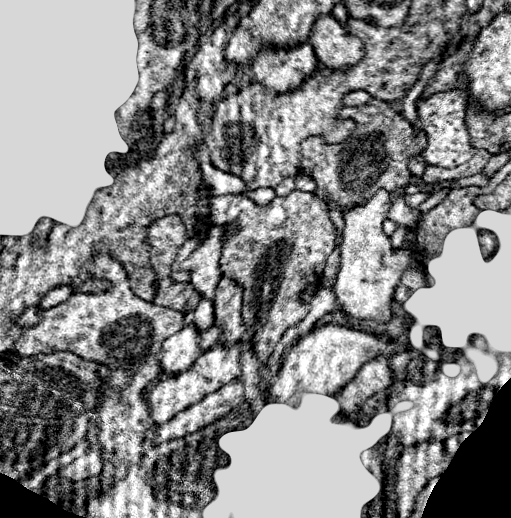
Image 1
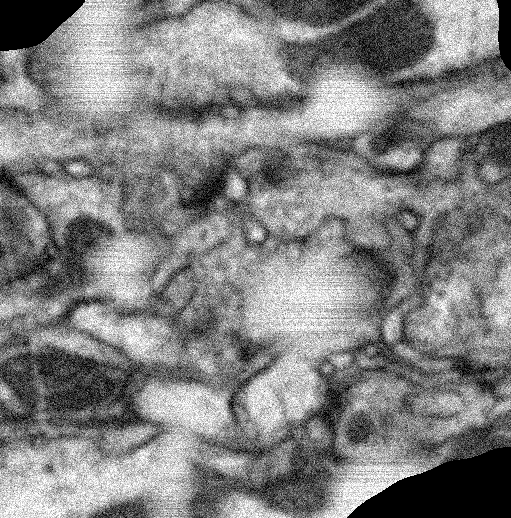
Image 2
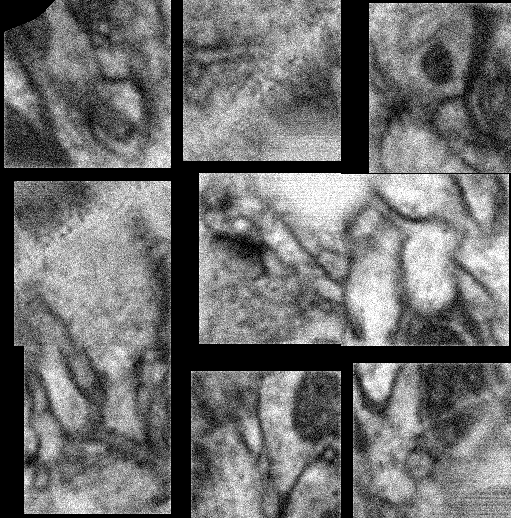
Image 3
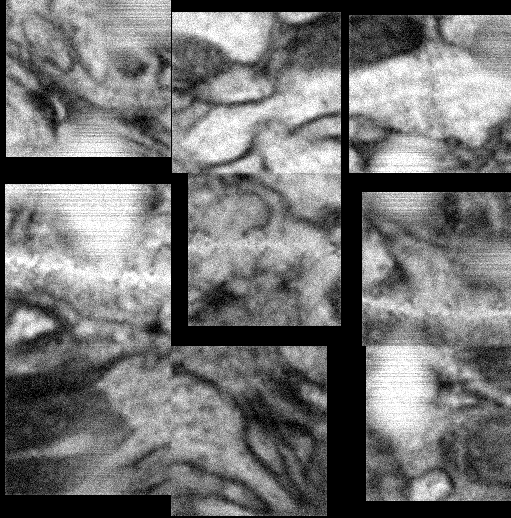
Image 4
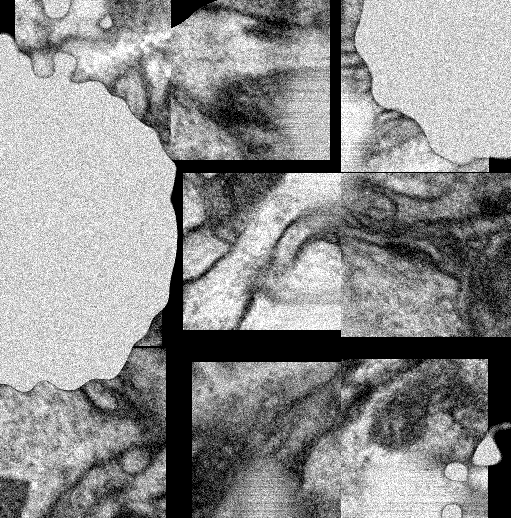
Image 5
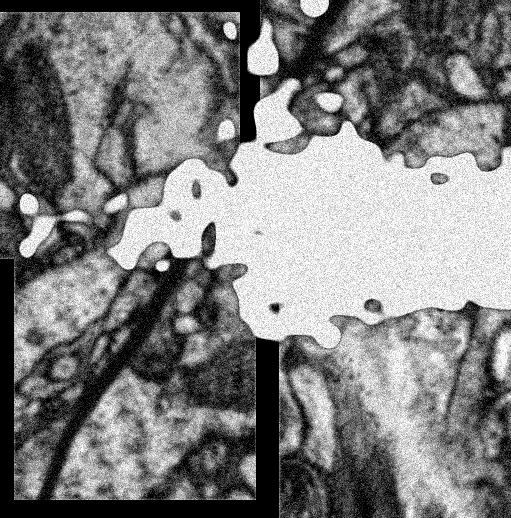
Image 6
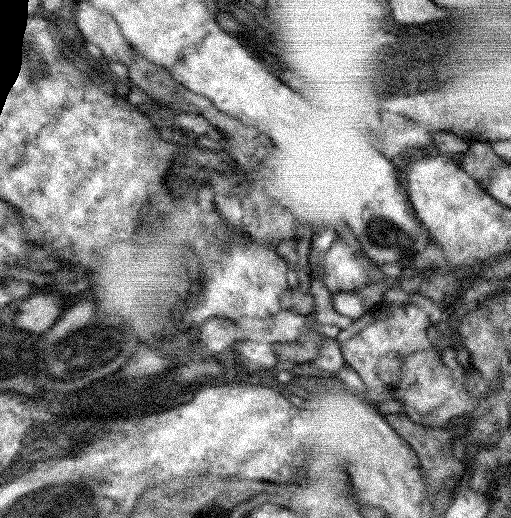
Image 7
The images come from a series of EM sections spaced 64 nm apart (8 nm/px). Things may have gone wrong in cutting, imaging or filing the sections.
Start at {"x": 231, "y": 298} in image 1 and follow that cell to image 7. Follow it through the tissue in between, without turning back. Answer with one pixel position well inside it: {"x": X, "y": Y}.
{"x": 296, "y": 301}

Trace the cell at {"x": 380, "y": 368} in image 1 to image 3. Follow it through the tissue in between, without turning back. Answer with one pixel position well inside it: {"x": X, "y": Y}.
{"x": 479, "y": 196}

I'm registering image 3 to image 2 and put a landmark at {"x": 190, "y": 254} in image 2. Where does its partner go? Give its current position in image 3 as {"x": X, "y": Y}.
{"x": 311, "y": 266}

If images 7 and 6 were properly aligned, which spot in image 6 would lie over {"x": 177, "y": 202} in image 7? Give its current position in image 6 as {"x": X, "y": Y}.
{"x": 172, "y": 351}

